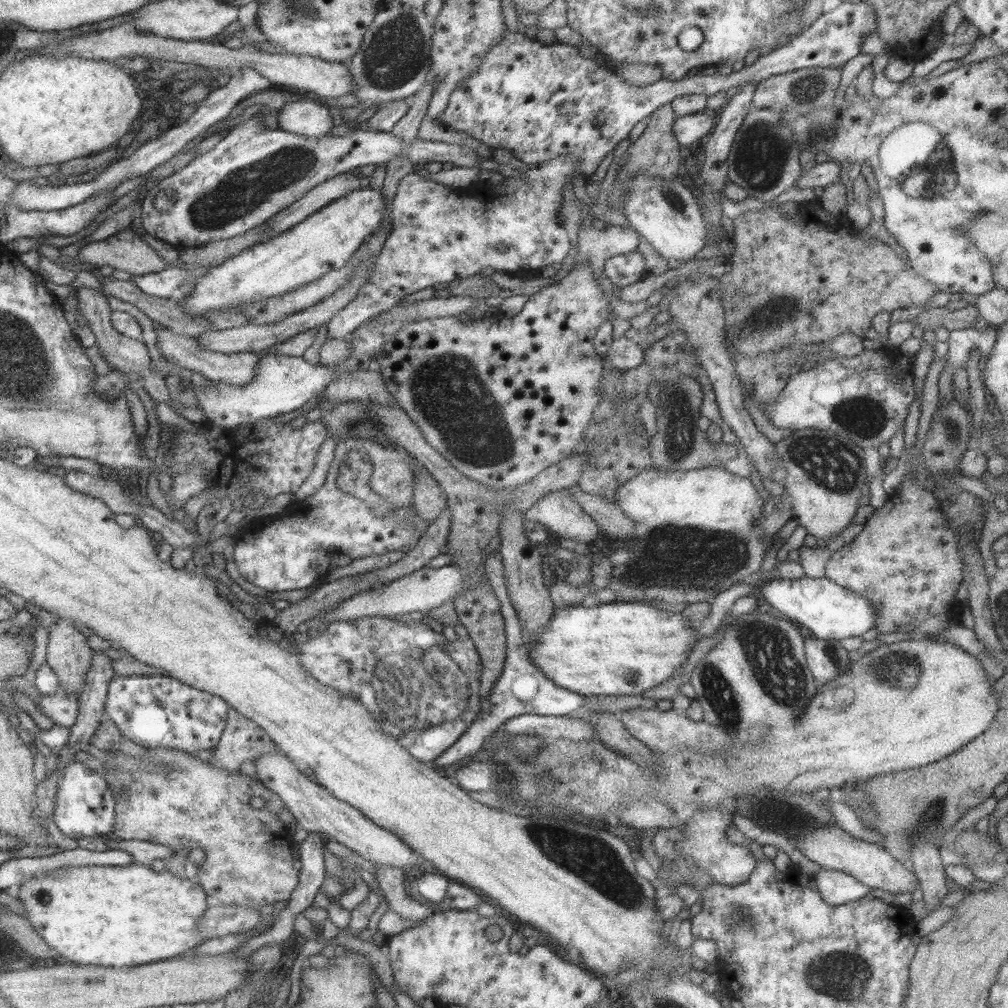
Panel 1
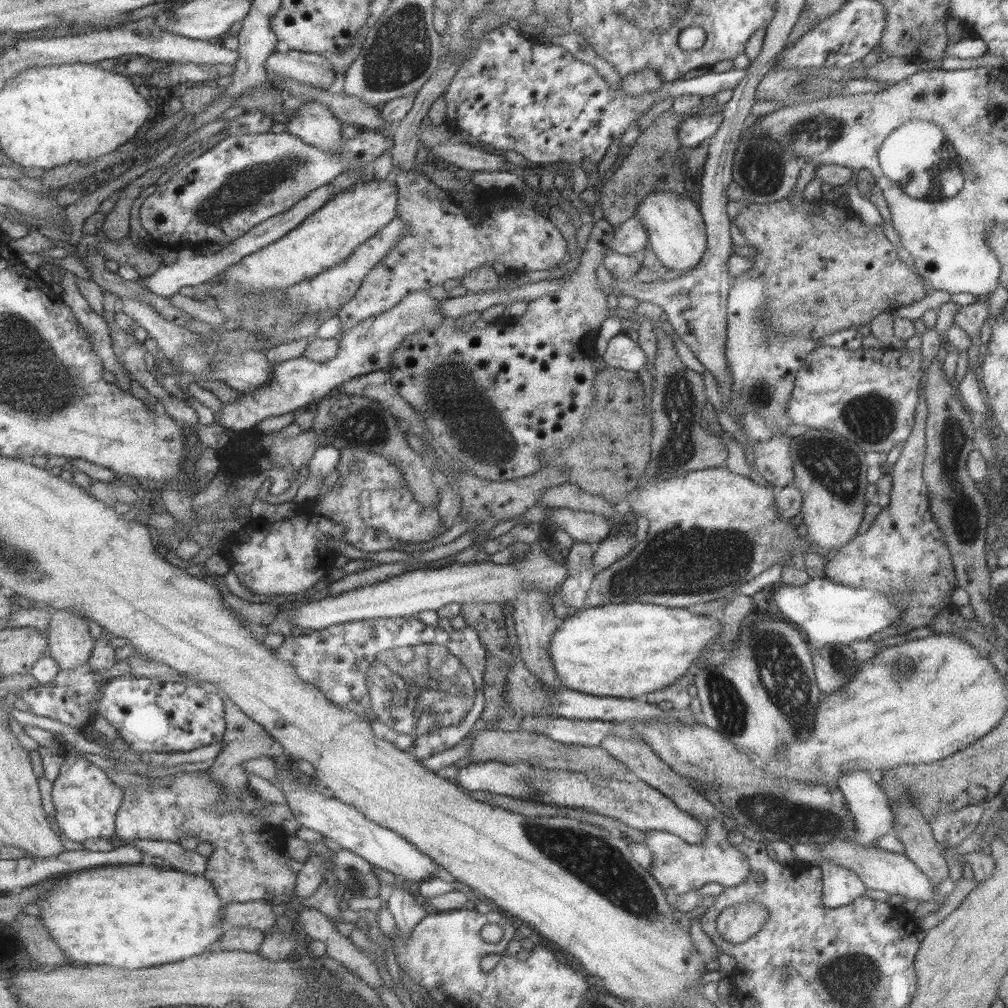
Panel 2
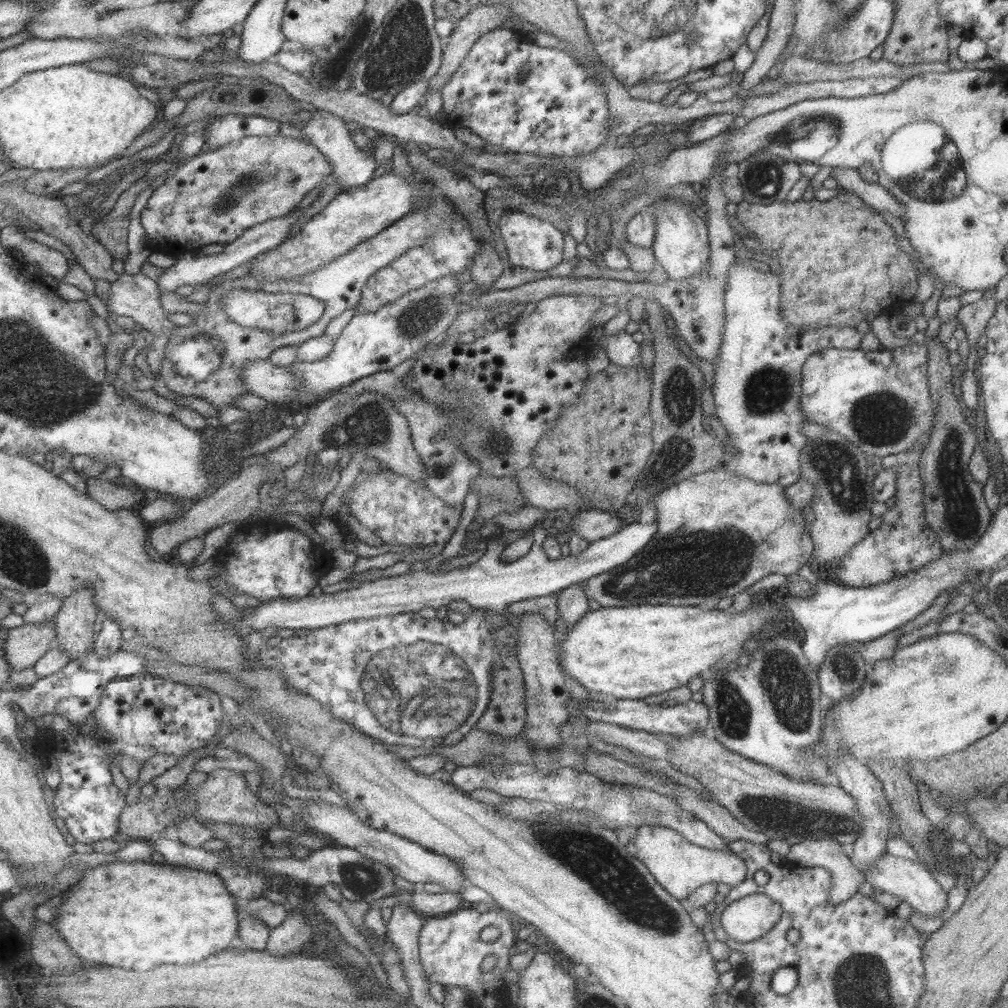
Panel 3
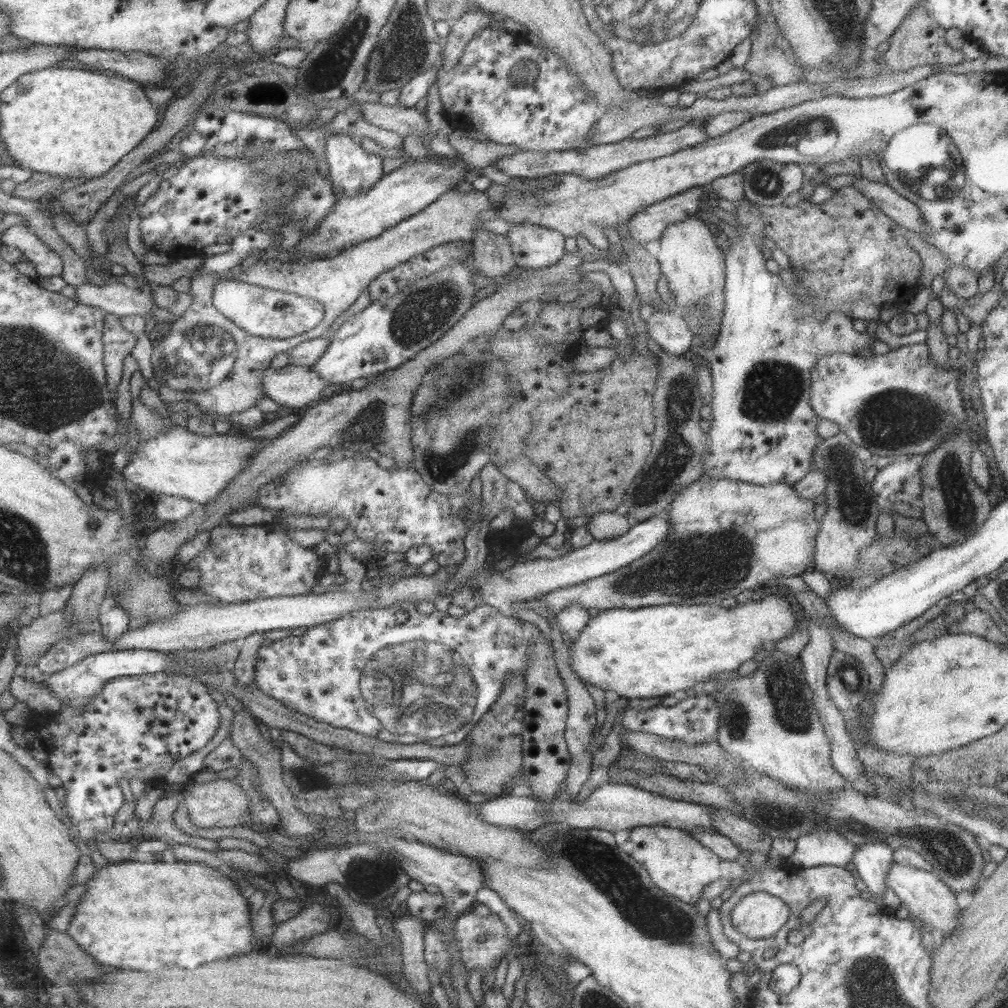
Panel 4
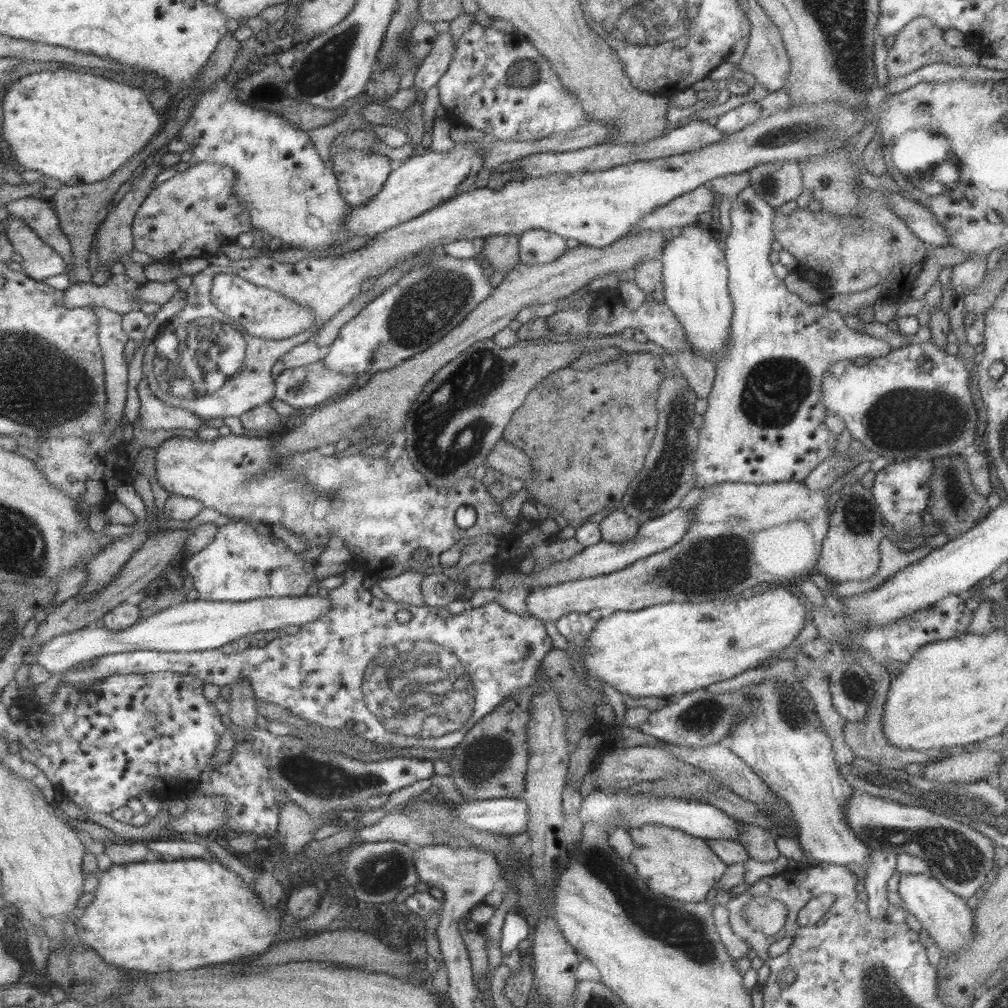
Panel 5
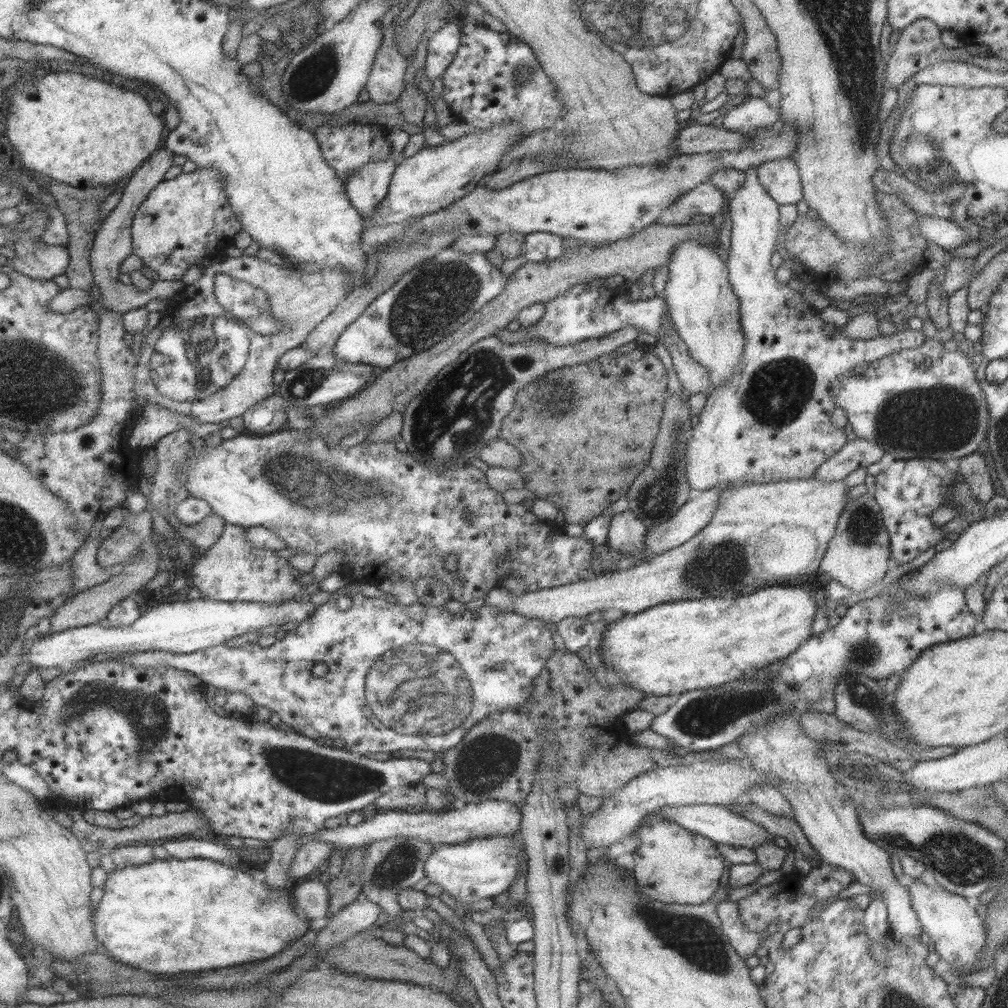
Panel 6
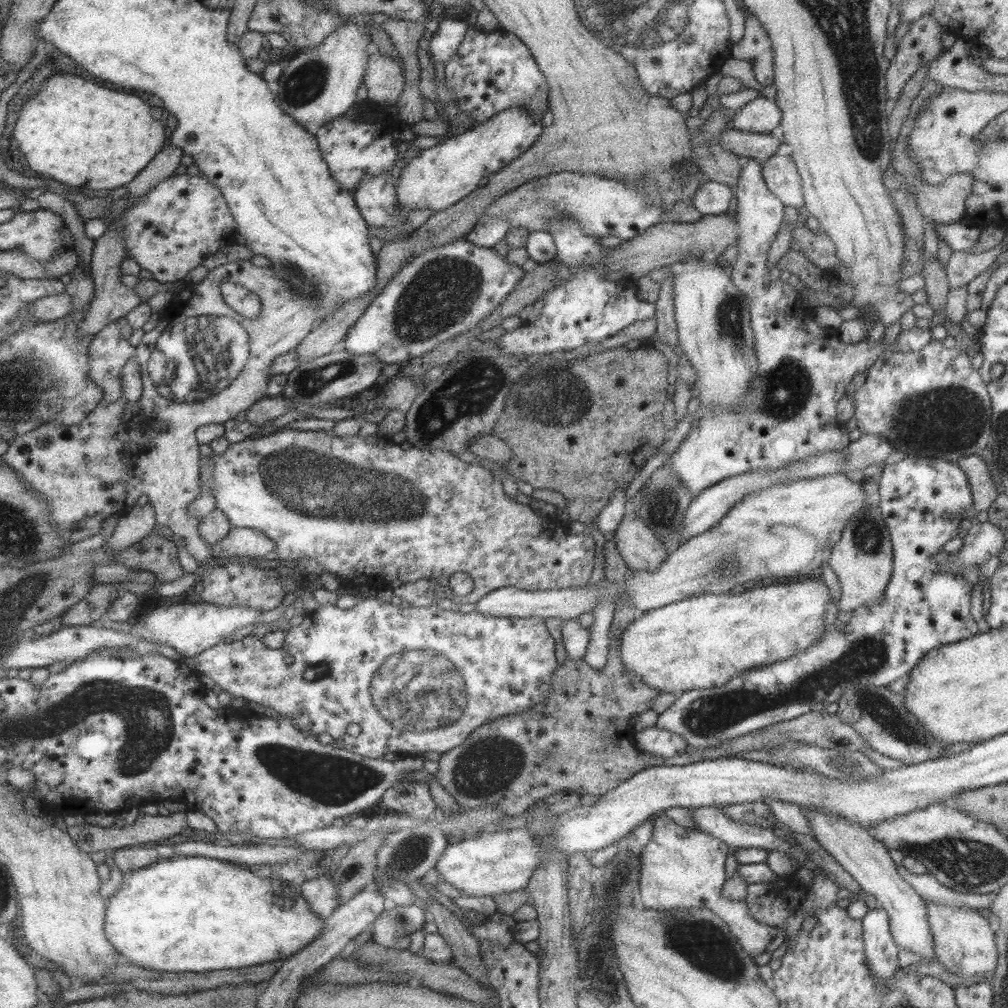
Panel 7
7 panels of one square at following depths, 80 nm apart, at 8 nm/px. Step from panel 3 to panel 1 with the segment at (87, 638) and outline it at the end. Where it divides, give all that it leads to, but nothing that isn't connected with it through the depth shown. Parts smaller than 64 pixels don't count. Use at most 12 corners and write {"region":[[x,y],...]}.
{"region":[[63,619],[47,629],[46,665],[64,690],[84,684],[93,650]]}

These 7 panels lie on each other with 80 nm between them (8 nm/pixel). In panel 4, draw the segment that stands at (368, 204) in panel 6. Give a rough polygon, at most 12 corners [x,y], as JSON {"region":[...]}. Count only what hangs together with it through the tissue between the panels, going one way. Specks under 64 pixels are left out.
{"region":[[347,134],[324,138],[328,178],[338,197],[381,178],[381,160]]}

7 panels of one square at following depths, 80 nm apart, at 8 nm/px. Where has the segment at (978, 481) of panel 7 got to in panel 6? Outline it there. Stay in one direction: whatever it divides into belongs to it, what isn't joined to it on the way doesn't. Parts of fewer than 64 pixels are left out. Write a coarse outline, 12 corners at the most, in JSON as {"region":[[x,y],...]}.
{"region":[[978,452],[959,459],[958,473],[985,505],[994,495],[989,470]]}

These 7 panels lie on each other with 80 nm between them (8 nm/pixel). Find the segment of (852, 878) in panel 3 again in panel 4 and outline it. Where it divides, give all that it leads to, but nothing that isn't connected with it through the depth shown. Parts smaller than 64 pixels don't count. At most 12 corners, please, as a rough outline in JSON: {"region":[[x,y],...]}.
{"region":[[825,819],[803,835],[788,860],[809,869],[843,869],[859,848],[833,831]]}

